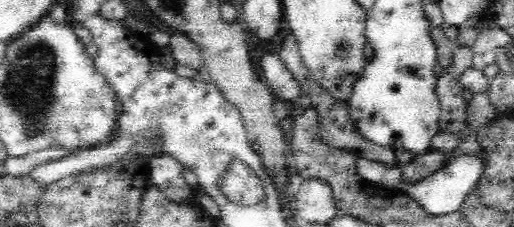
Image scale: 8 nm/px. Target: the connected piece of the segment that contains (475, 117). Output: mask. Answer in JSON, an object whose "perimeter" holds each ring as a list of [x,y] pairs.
{"perimeter":[[[479,92],[479,96],[475,96],[473,102],[469,102],[467,106],[467,124],[471,124],[471,136],[467,138],[467,142],[459,142],[459,146],[449,154],[449,162],[447,166],[459,158],[461,154],[481,154],[485,148],[477,142],[477,130],[483,124],[489,124],[497,118],[495,108],[489,102],[489,92]]]}

